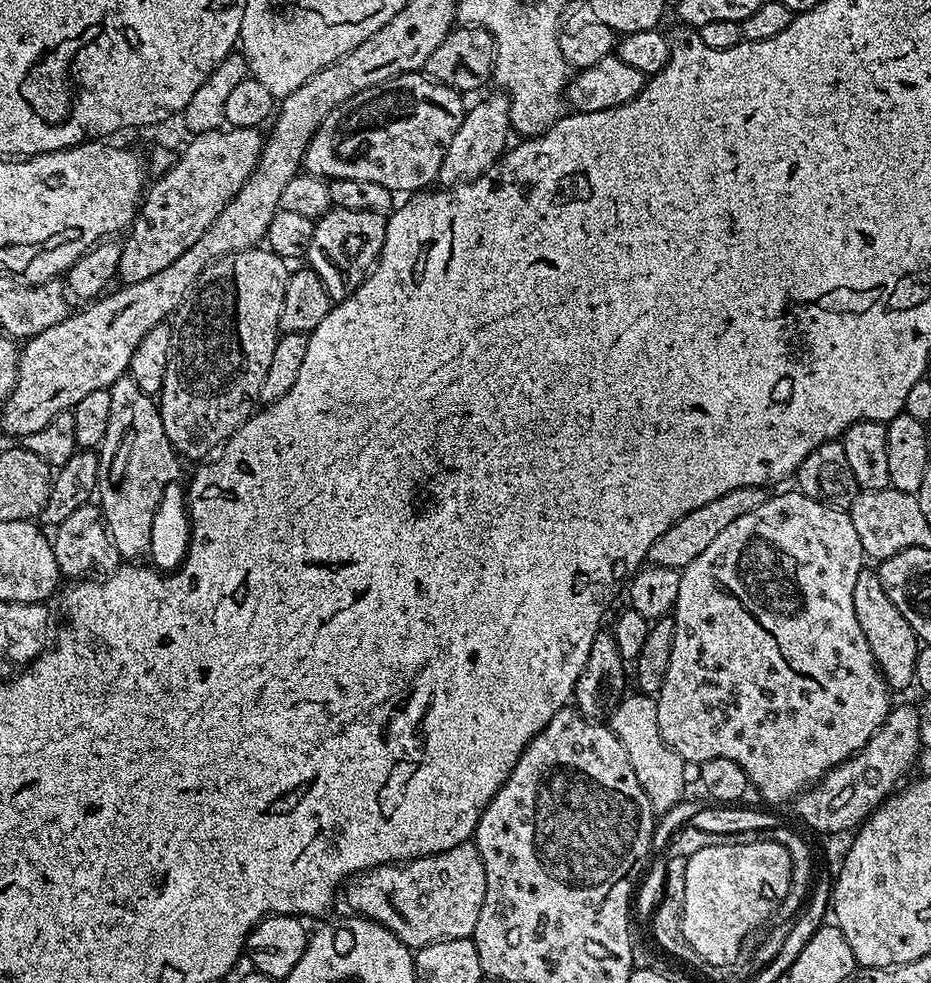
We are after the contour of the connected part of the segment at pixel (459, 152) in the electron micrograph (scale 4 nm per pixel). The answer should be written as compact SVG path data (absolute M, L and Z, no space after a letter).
M496 94L500 96L488 96L485 100L480 100L476 105L469 107L462 118L462 126L458 126L458 134L454 134L449 148L446 150L446 158L442 158L442 166L440 167L439 183L444 186L454 184L463 184L465 180L473 180L481 176L487 168L496 163L501 156L504 155L509 147L508 132L513 131L512 119L510 118L510 102L508 96L504 94Z

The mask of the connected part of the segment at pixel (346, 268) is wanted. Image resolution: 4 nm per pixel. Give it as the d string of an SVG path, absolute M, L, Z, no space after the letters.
M335 206L314 223L314 238L310 238L307 267L321 279L332 302L346 299L367 278L384 249L388 216L374 210L346 210Z

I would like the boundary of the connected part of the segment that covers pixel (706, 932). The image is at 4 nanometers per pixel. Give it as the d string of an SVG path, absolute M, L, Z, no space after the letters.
M754 844L754 845L736 845L736 846L707 846L700 850L692 857L688 858L688 869L686 870L686 894L685 894L685 910L682 914L682 932L689 940L691 946L694 946L700 956L703 957L703 963L708 966L727 965L729 959L734 954L734 946L738 945L742 930L750 927L750 922L758 919L758 914L762 914L766 910L766 906L770 906L774 902L774 898L778 898L783 892L791 893L794 885L791 882L791 862L790 854L784 851L782 846L777 844Z

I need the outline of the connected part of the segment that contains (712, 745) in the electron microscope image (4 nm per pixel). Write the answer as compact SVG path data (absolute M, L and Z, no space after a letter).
M798 490L791 491L781 496L769 495L758 510L750 510L750 514L742 514L742 518L730 522L730 526L726 526L726 530L722 530L722 534L718 534L718 538L680 572L674 609L674 650L670 650L666 682L662 682L660 695L655 697L658 728L666 746L672 747L692 766L699 766L710 758L730 758L730 762L738 762L738 766L746 770L746 778L754 792L772 804L795 801L804 789L818 783L831 768L862 750L884 725L890 711L890 689L876 665L866 634L862 634L862 626L858 626L858 614L854 614L854 582L858 582L858 574L866 566L854 522L843 508L831 508L814 498L806 498Z

